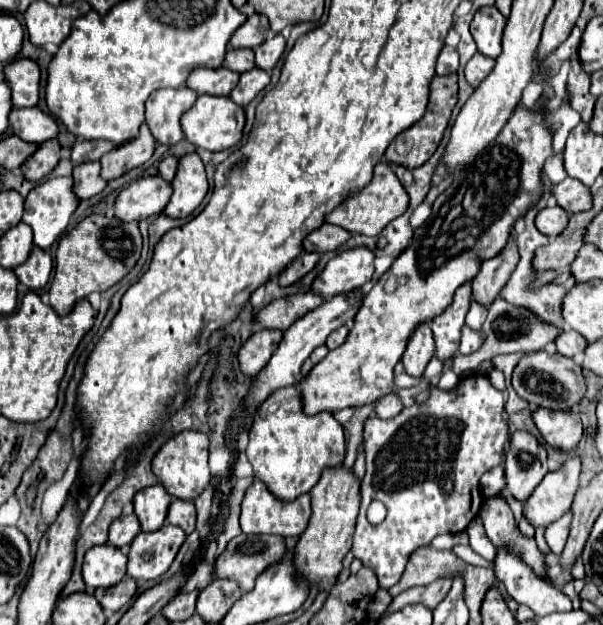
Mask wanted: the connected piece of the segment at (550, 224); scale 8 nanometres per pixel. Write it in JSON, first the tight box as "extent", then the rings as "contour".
{"extent":[535,205,569,237],"contour":[[[555,205],[555,207],[541,209],[537,213],[537,217],[535,217],[535,225],[543,235],[555,237],[565,229],[567,219],[569,219],[569,213],[565,209],[561,209],[559,205]]]}

